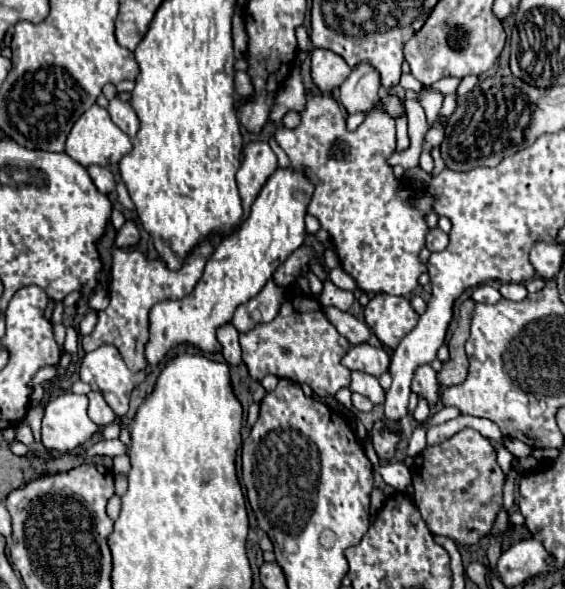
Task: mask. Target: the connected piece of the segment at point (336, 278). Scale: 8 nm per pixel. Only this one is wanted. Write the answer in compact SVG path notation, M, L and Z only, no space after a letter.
M335 267L333 271L331 271L331 281L337 285L337 287L341 287L341 289L351 289L351 291L355 291L357 289L357 283L351 279L351 275L347 275L341 267Z

